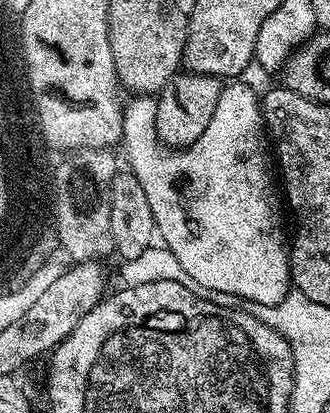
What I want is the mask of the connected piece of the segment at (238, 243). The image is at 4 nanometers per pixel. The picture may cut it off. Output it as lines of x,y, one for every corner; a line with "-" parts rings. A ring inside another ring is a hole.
237,79
226,84
219,95
219,103
215,107
215,115
211,123
207,123
207,131
195,139
195,143
181,148
162,145
157,139
157,128
155,127
155,111
157,102
149,95
133,95
124,102
123,105
123,131
121,132
120,144
125,145
125,157
129,160
128,172
143,183
143,192
147,194
147,203
151,203
151,215
155,226
155,233
163,242
165,248
179,259
179,264
183,266
183,271
191,275
191,279
196,279
198,283
203,283
203,287
208,289
228,289
230,291
242,291
244,296
255,303
264,305
277,305
285,296
291,292
291,282
289,279
289,251
287,244
287,229
281,226
281,209
283,213
283,197
279,192
279,181
275,176
275,165
271,160
271,149
265,146
267,142
267,130
265,120
261,117
261,97
249,85
244,85
244,80

